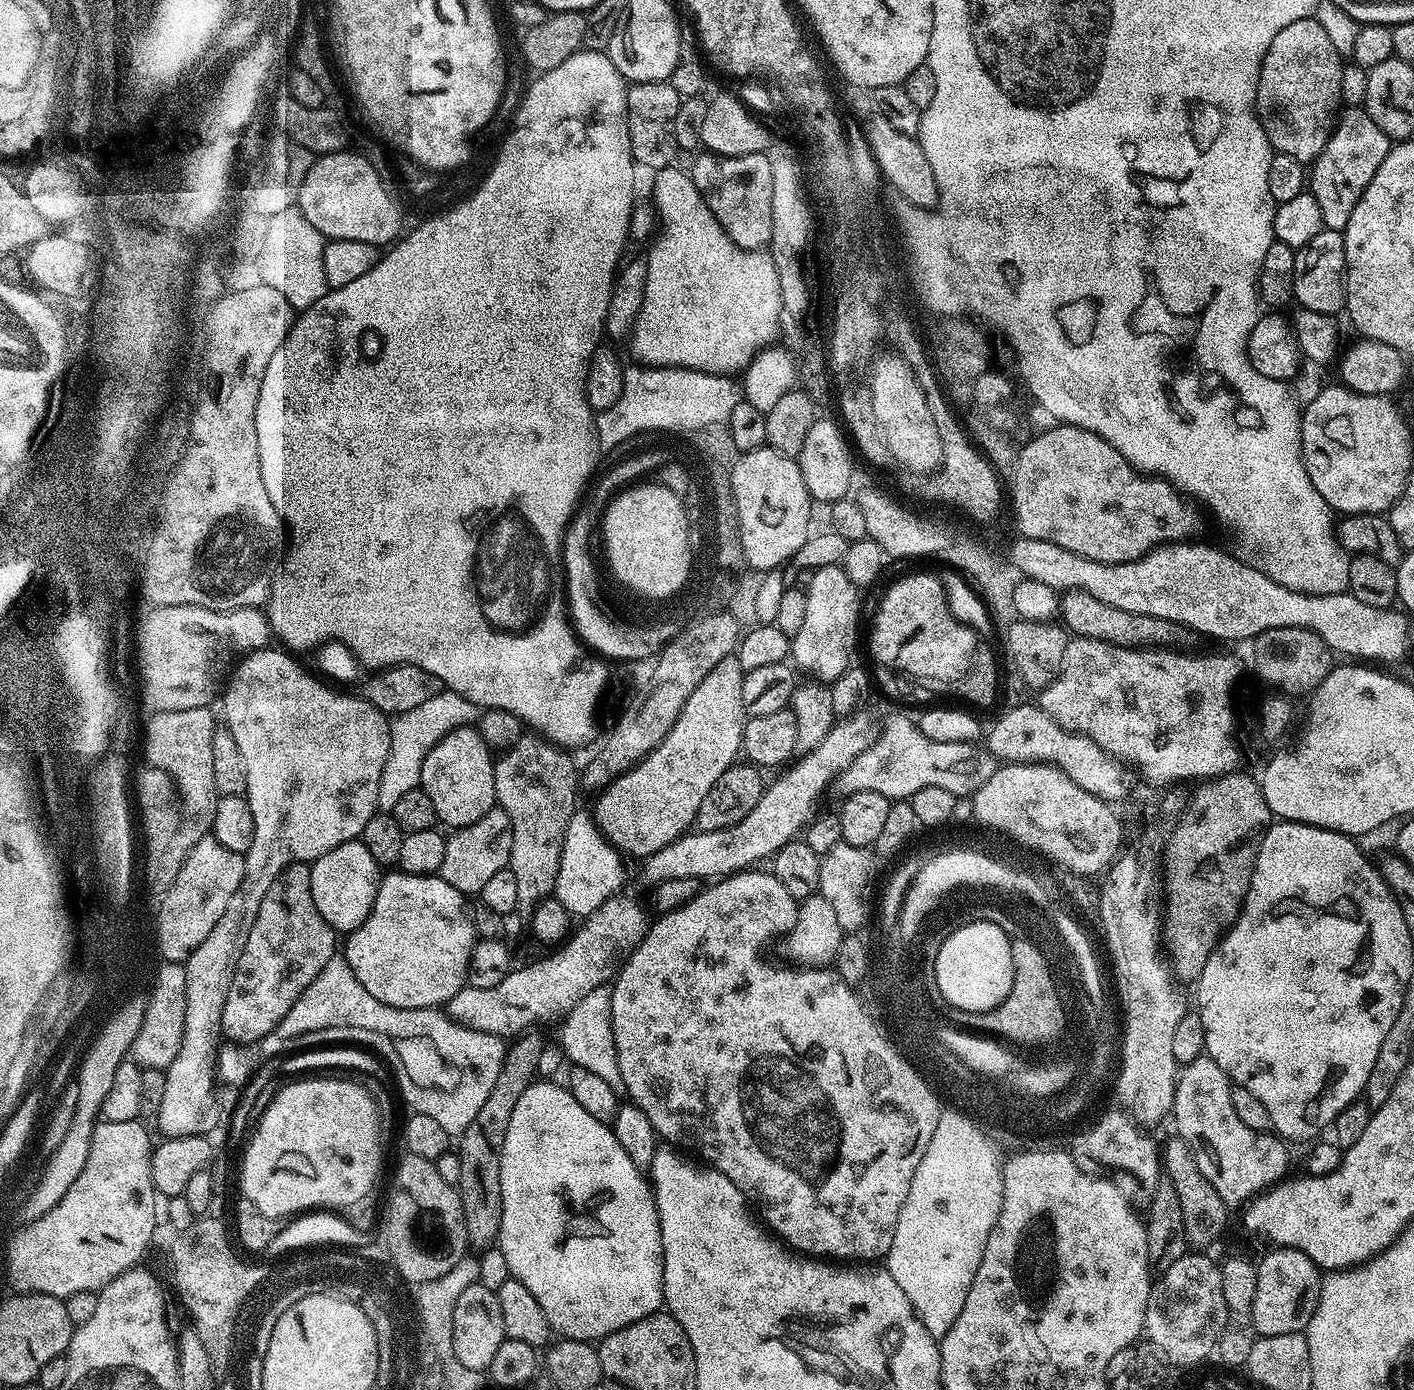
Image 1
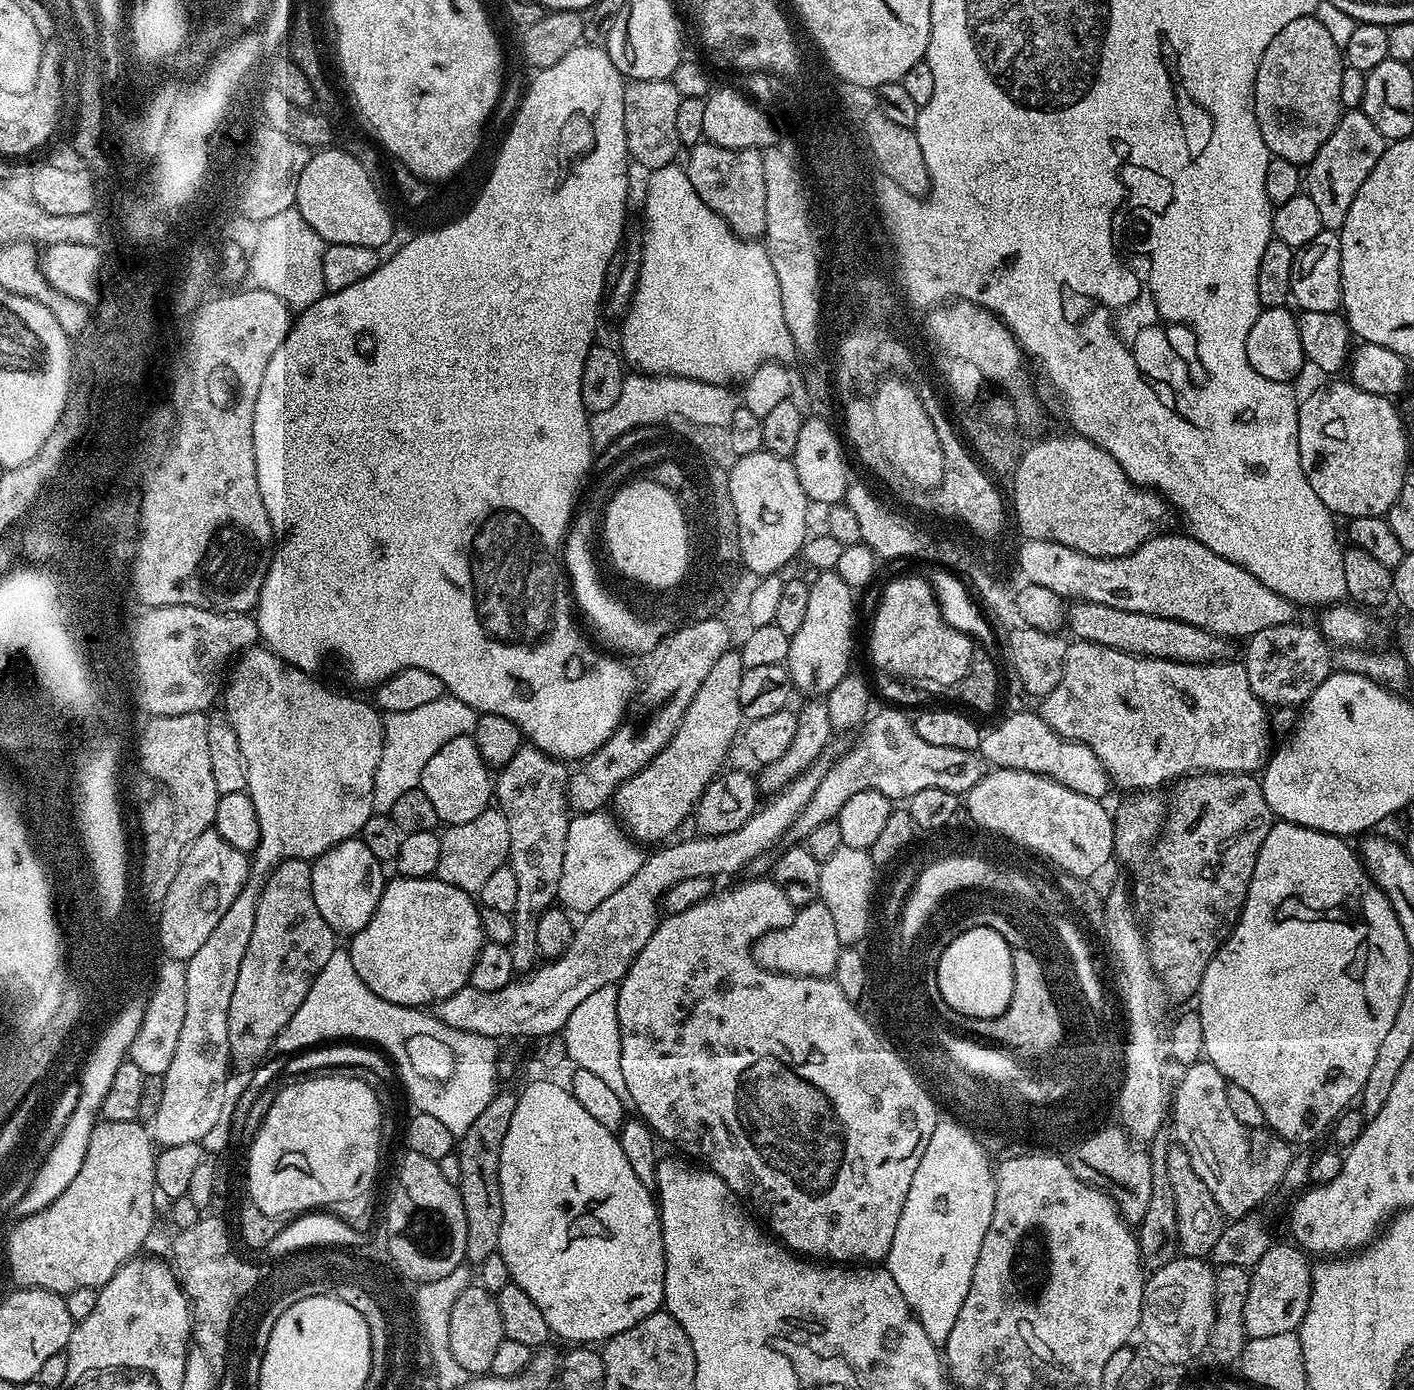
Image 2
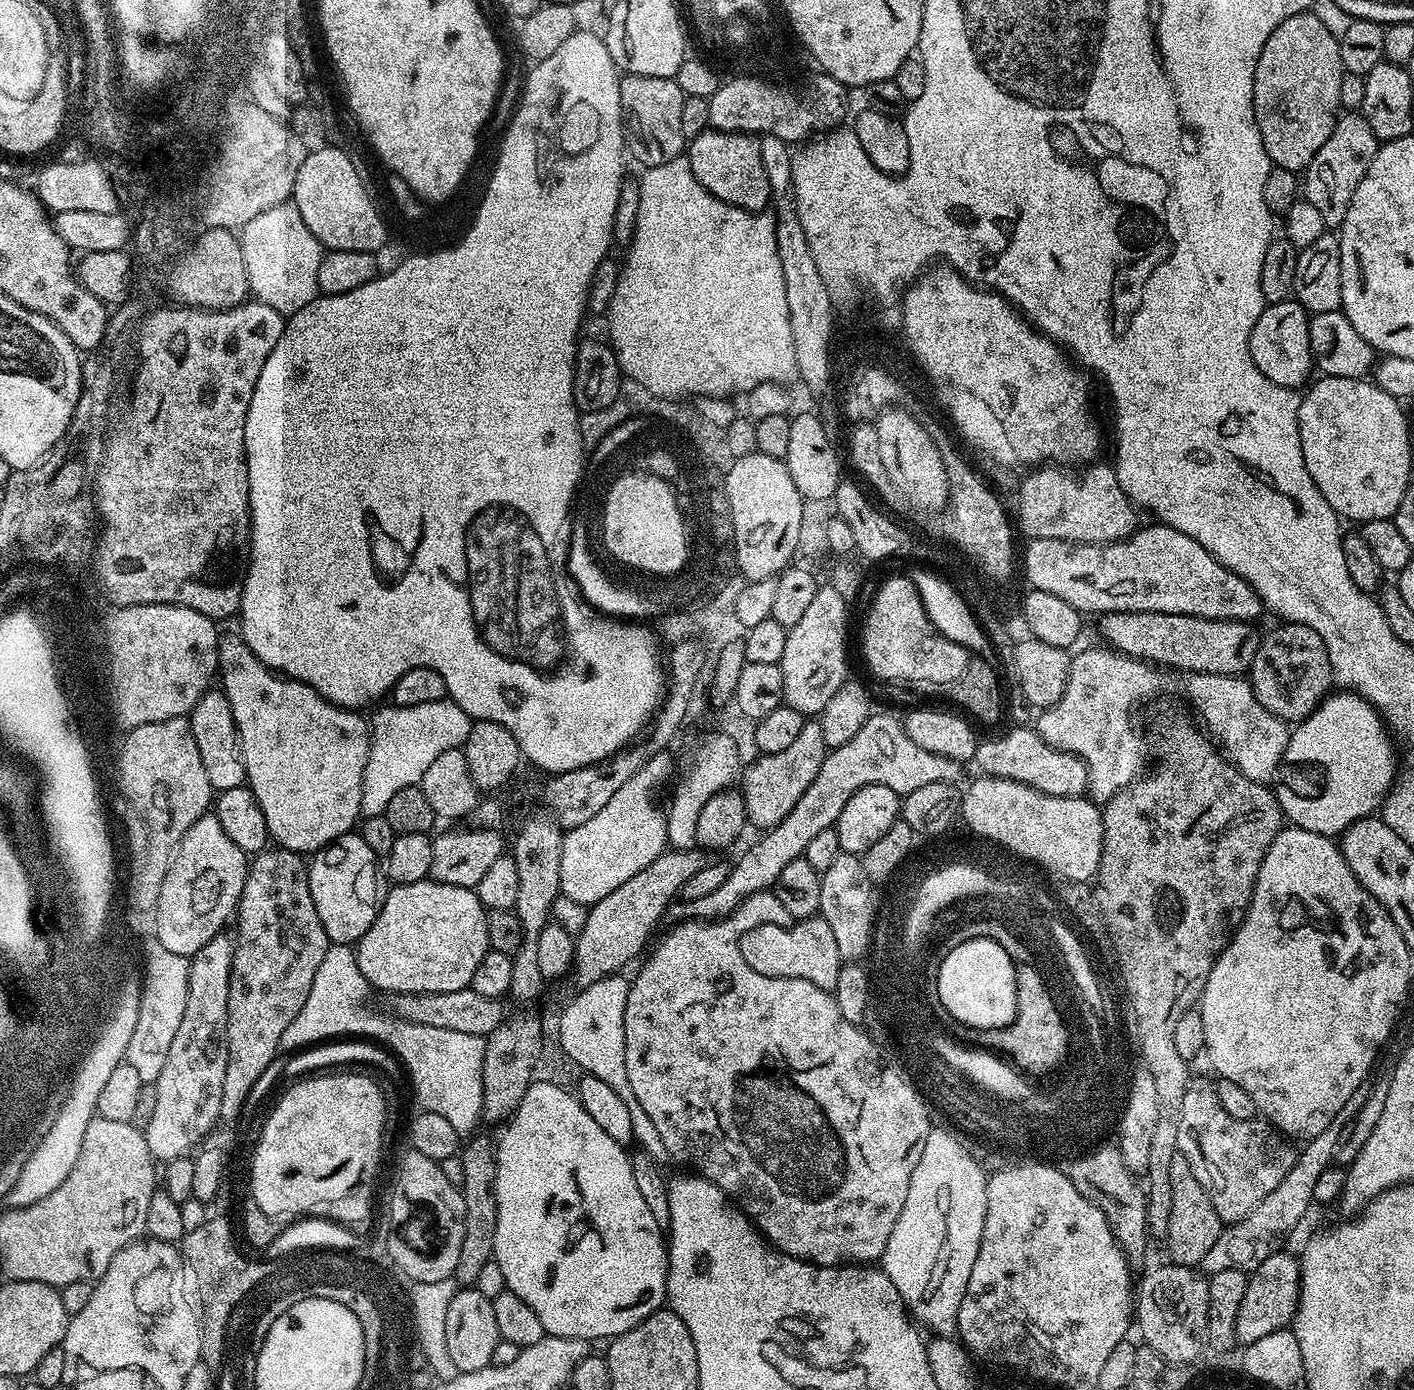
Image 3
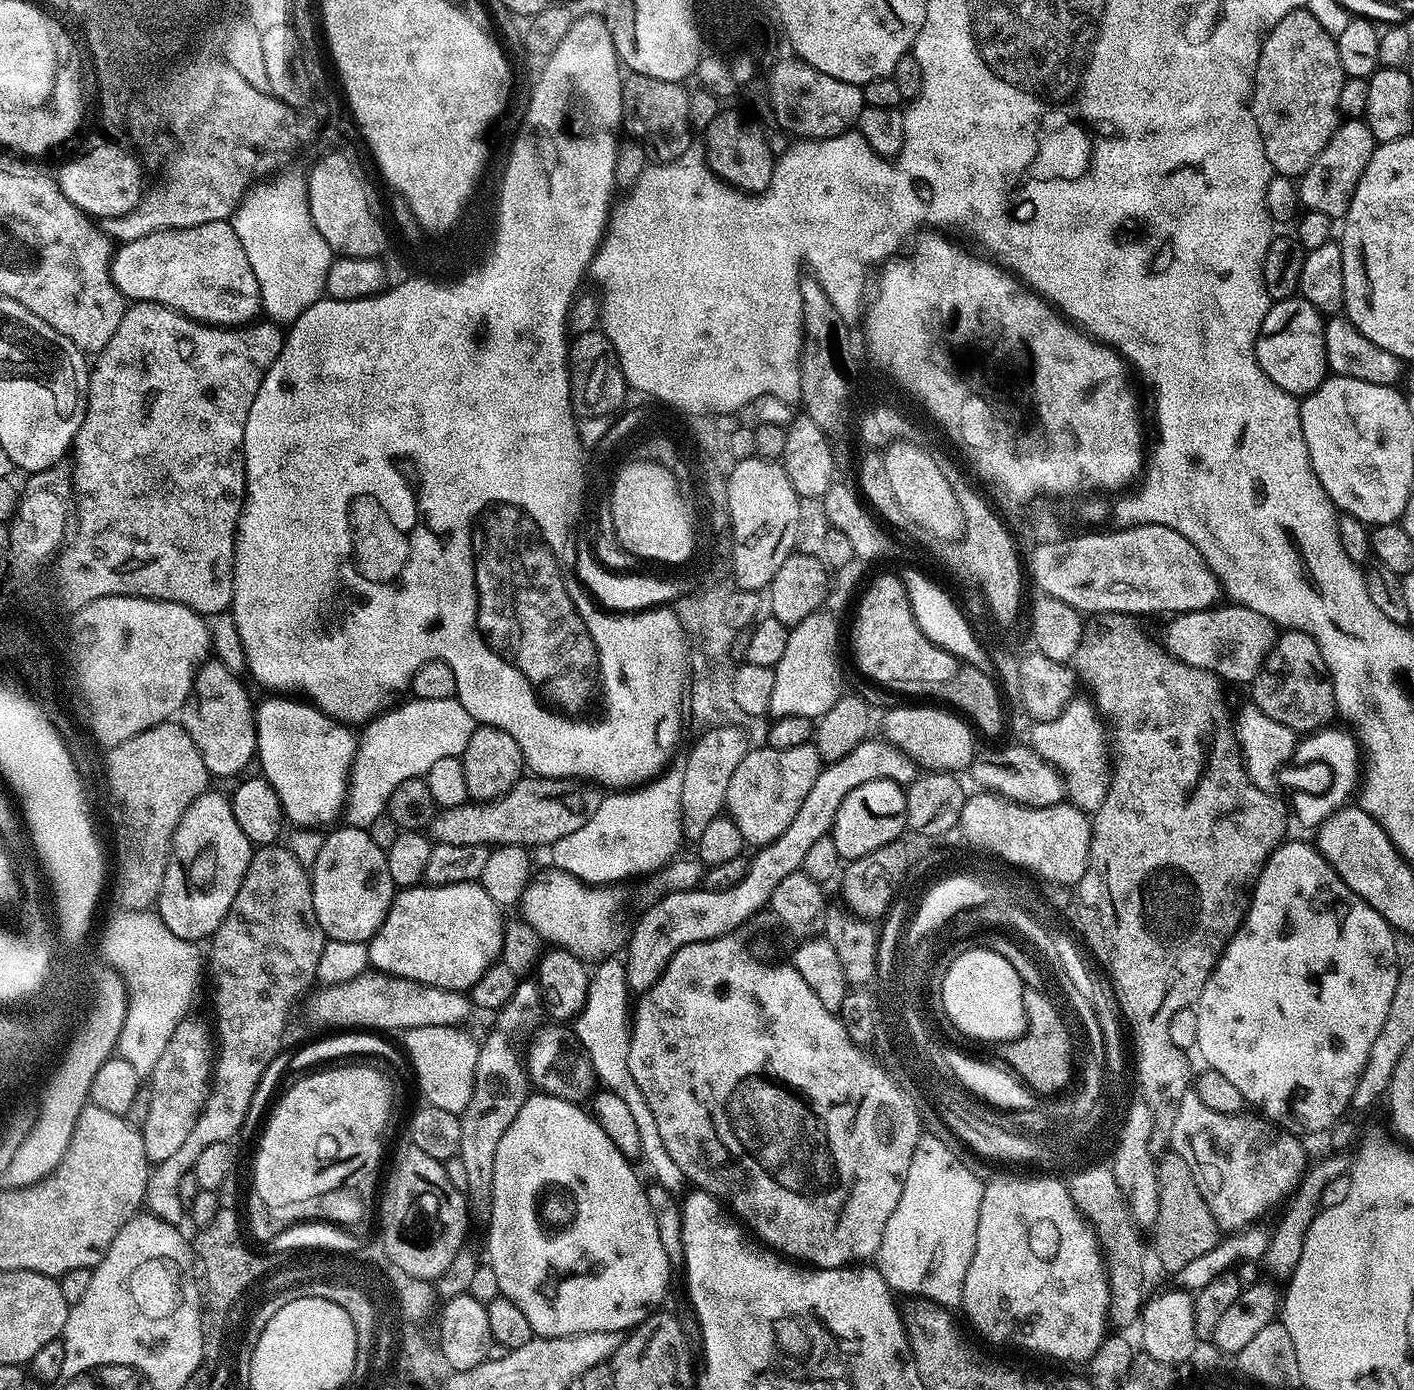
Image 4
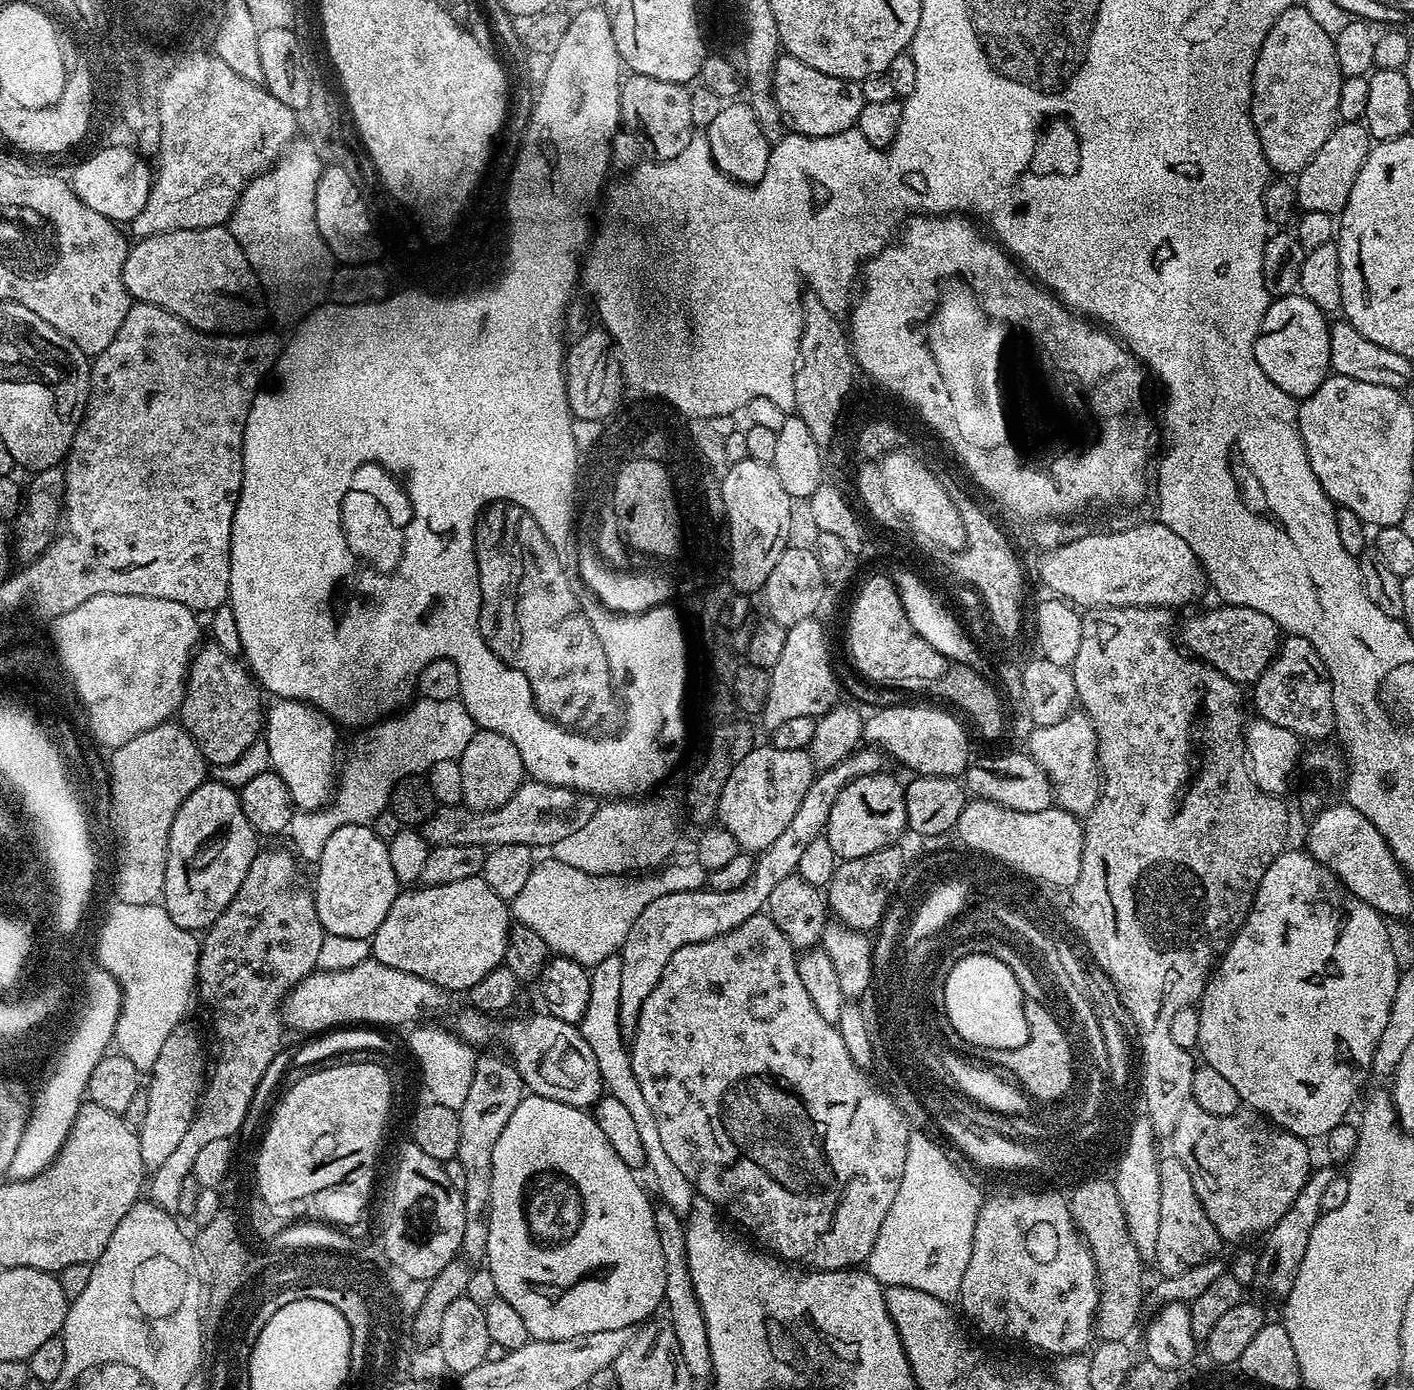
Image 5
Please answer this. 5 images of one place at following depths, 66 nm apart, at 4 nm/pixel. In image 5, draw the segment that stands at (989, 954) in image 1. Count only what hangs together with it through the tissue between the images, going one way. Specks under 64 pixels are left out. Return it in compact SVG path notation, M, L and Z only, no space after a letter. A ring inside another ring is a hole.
M975 952L962 957L946 978L942 1003L954 1030L966 1044L974 1044L981 1050L994 1048L1000 1053L1022 1046L1029 1038L1024 992L1010 968L994 956Z

